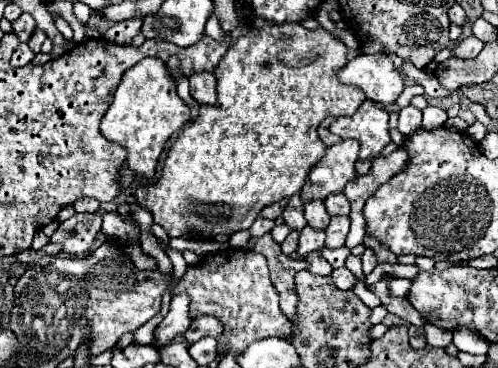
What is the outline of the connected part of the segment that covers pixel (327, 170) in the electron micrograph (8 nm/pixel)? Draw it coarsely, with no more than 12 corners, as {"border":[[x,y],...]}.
{"border":[[360,144],[326,148],[310,170],[300,198],[324,200],[342,192],[354,172]]}

